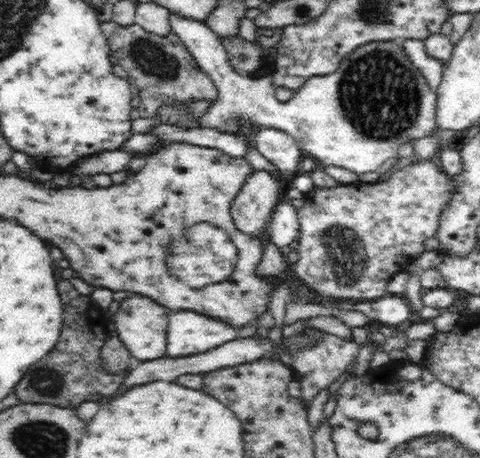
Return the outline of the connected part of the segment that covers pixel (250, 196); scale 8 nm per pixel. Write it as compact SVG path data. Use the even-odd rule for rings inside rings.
M254 171L231 204L232 222L249 238L259 238L265 232L278 201L278 181L268 175L268 171Z

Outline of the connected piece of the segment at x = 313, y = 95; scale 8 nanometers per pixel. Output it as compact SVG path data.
M174 13L170 14L169 21L171 32L178 35L186 45L199 68L212 78L219 92L218 100L199 118L201 128L234 134L240 125L260 125L263 128L284 131L296 140L298 148L301 152L306 152L306 156L312 156L324 167L338 166L354 172L357 182L363 174L378 172L386 160L396 155L401 144L416 142L424 137L434 137L438 143L436 152L440 157L440 166L443 167L445 174L450 176L462 171L462 161L457 147L452 147L451 137L440 133L436 126L436 92L412 64L399 41L376 41L359 46L340 61L338 69L334 72L311 77L299 90L293 92L294 95L290 100L281 102L276 99L272 79L267 78L266 74L252 79L232 69L227 61L228 55L224 51L223 43L208 25L196 19L178 17Z

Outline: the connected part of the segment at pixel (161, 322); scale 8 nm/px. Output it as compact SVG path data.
M146 295L132 296L122 300L112 321L117 338L120 339L121 348L140 362L160 358L160 352L165 352L166 348L169 312Z

